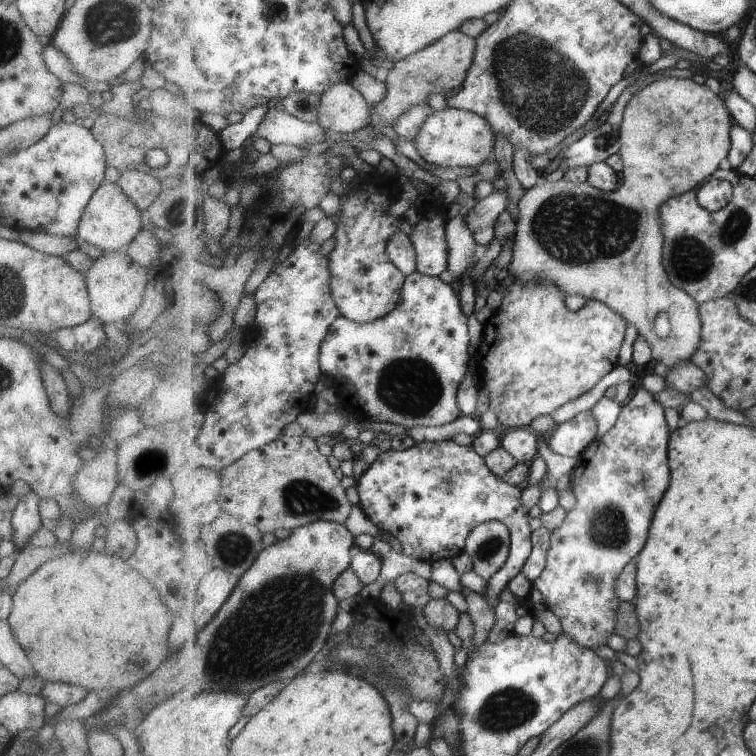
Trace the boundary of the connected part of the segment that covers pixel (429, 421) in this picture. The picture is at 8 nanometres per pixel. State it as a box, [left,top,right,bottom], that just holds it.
[321,271,472,429]

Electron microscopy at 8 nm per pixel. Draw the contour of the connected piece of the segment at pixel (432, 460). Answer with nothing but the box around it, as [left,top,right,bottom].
[358,440,533,606]

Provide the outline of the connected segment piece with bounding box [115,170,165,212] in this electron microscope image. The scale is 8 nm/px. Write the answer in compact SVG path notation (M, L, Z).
M129 170L121 173L115 184L141 212L155 201L165 183L145 175L143 172Z

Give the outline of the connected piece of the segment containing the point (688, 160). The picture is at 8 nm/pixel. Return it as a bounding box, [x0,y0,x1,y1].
[509,77,735,369]

